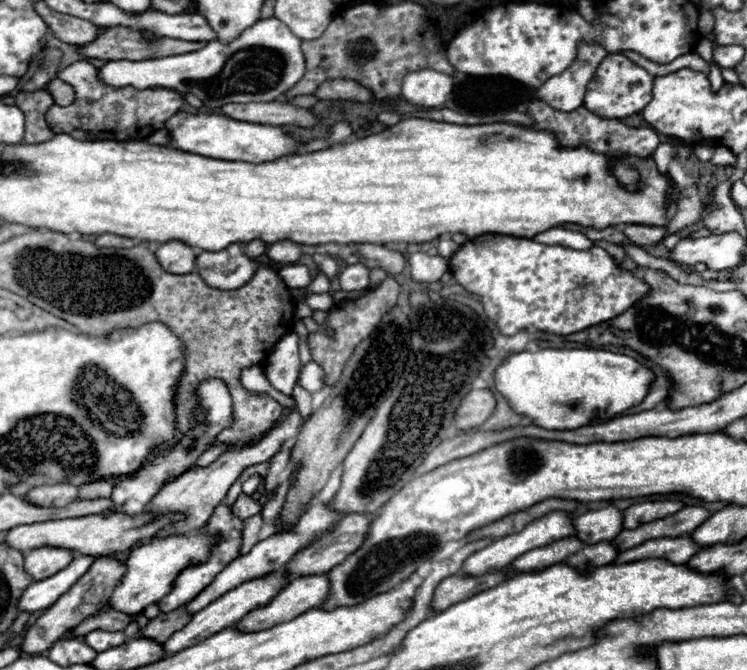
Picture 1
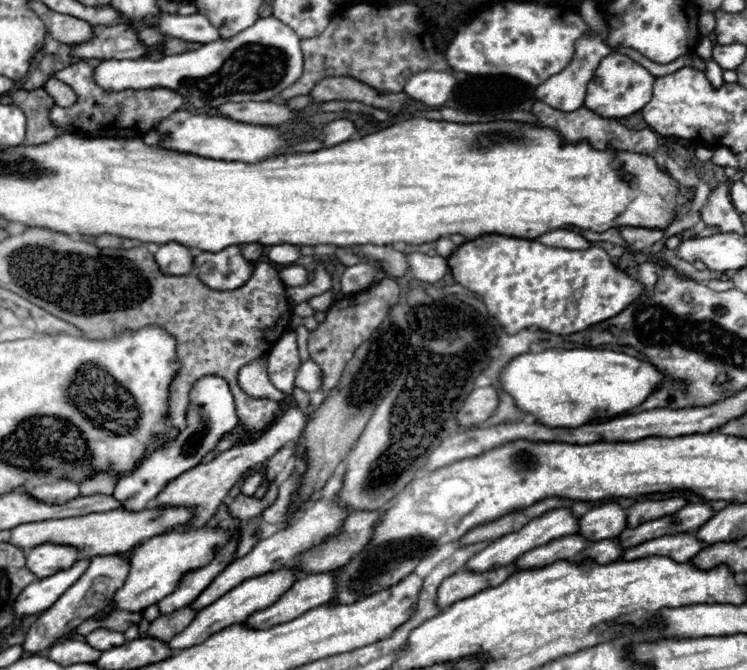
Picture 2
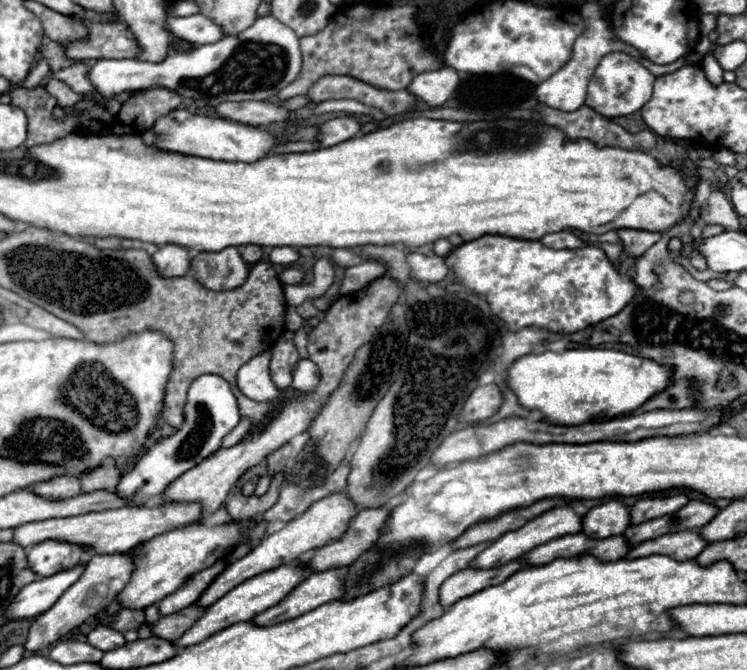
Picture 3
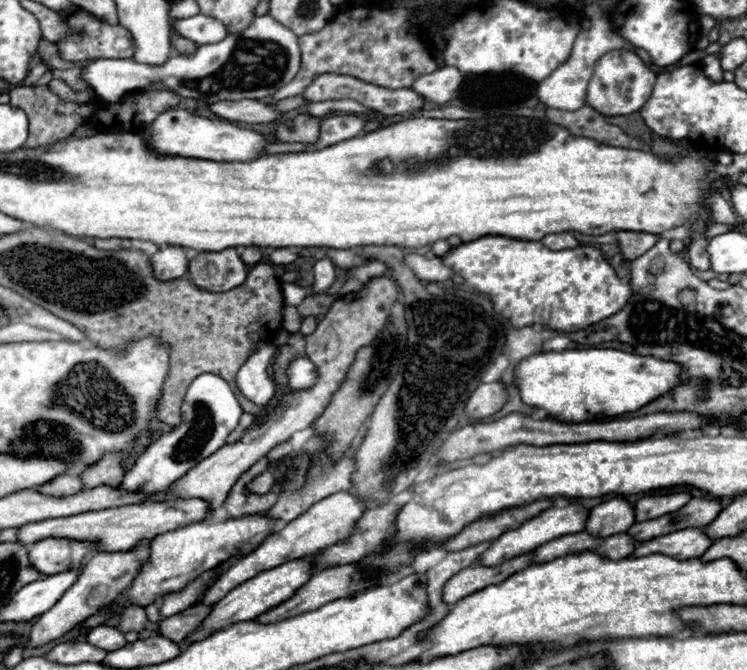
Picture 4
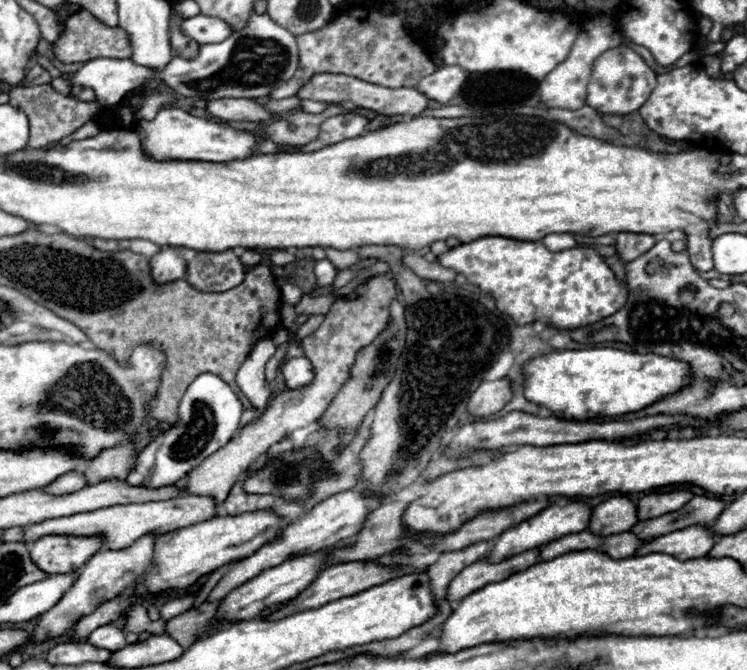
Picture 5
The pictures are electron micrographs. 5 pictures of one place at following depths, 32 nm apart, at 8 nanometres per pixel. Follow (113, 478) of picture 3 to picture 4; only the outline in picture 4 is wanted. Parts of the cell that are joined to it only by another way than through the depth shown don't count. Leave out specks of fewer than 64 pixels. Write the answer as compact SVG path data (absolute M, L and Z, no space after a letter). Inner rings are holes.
M106 454L100 462L96 462L94 466L88 466L80 478L84 480L84 488L96 488L100 484L120 484L124 478L124 454Z

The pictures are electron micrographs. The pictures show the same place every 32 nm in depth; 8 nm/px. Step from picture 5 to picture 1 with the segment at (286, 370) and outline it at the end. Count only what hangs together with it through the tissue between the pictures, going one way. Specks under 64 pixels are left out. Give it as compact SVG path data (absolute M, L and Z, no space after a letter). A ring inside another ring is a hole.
M308 362L306 366L302 366L300 370L300 378L298 384L302 388L306 388L308 392L318 392L324 388L324 370L316 364L316 362Z

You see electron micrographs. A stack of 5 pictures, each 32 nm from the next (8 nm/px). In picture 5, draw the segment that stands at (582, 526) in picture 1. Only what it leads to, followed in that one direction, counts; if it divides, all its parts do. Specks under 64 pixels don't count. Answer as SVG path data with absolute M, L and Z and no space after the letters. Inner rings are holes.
M610 496L592 510L592 524L588 530L596 536L610 536L628 532L638 522L636 504L626 496Z

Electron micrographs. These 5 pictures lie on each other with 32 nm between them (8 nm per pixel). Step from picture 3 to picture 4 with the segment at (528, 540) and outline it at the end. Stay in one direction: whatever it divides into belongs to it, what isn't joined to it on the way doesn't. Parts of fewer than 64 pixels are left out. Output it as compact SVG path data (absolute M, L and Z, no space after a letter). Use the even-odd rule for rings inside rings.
M568 504L568 506L552 506L548 510L544 510L542 514L538 514L536 518L532 520L526 520L520 528L516 530L508 530L504 532L498 540L494 540L490 544L490 548L480 556L480 564L502 564L504 560L510 560L512 556L520 556L520 552L532 552L534 548L554 540L554 538L560 538L560 536L566 536L566 534L576 534L576 532L582 532L584 530L584 524L586 524L586 516L588 512L580 512L574 504Z

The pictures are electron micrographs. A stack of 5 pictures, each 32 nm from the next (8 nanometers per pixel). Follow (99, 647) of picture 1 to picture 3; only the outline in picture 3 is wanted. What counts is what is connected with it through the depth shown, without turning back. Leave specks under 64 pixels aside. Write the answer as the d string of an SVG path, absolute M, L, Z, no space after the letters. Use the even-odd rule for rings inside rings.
M104 624L96 626L88 636L86 640L94 646L94 648L100 648L102 652L106 650L112 650L112 648L118 648L118 646L124 646L126 640L124 640L124 634L122 632L116 632Z

